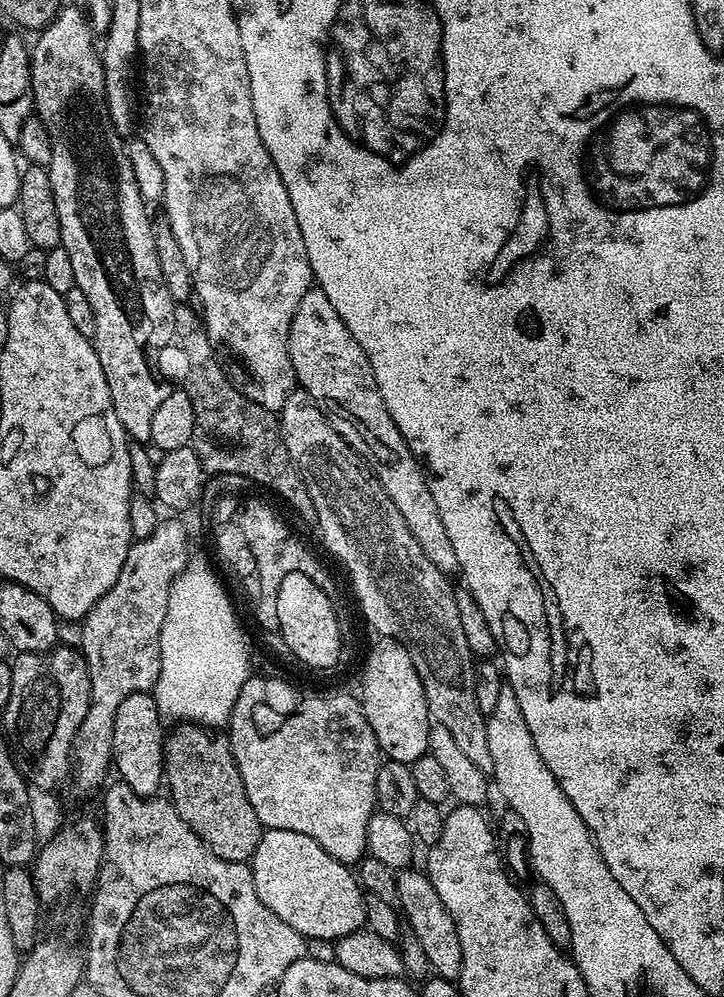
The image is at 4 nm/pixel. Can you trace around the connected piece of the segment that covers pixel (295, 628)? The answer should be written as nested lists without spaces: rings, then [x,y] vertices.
[[[304,572],[286,574],[278,586],[278,636],[308,668],[332,668],[339,665],[342,635],[333,597],[326,595]]]

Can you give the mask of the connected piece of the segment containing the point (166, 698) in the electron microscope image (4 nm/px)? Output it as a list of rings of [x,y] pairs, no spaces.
[[[189,559],[172,580],[166,622],[160,631],[160,673],[154,689],[161,717],[171,722],[203,724],[206,728],[223,729],[232,718],[234,702],[242,694],[242,686],[250,675],[248,658],[250,646],[244,628],[236,617],[236,608],[224,593],[224,584],[204,560]]]

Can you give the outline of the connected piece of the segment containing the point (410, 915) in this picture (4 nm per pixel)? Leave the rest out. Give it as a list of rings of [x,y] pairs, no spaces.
[[[404,870],[397,875],[394,889],[394,900],[406,921],[406,928],[413,932],[415,943],[420,945],[422,954],[426,954],[429,969],[435,975],[455,981],[462,970],[462,942],[458,942],[458,930],[454,926],[454,918],[450,918],[450,910],[442,906],[442,898],[438,898],[438,890],[428,881],[423,871]]]

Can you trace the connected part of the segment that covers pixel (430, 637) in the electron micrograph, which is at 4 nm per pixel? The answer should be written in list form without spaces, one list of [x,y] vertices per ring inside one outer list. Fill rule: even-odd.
[[[293,390],[290,398],[280,407],[278,413],[282,442],[297,474],[310,494],[310,502],[316,511],[315,527],[320,527],[319,539],[325,549],[338,561],[339,567],[348,571],[352,579],[352,588],[356,591],[355,603],[359,615],[381,637],[396,640],[410,654],[410,662],[414,662],[414,670],[418,670],[418,678],[424,687],[429,717],[435,723],[446,726],[454,742],[462,749],[462,754],[478,766],[485,774],[492,771],[490,745],[486,739],[486,714],[478,706],[478,698],[474,694],[476,685],[476,666],[470,645],[462,630],[462,621],[458,619],[458,602],[449,577],[418,546],[418,538],[410,534],[410,526],[406,526],[406,518],[398,514],[398,506],[390,502],[390,494],[378,482],[371,468],[360,459],[346,441],[332,429],[324,411],[315,404],[303,390]]]

